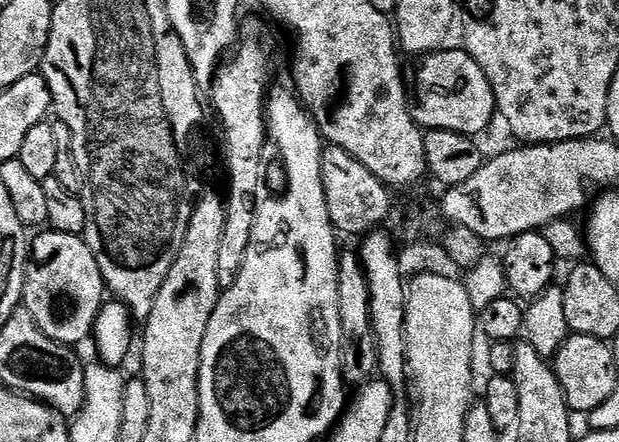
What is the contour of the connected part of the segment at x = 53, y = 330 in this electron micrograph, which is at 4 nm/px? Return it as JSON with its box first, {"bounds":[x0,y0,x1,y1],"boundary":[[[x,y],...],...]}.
{"bounds":[22,230,105,346],"boundary":[[[46,230],[29,244],[27,277],[23,283],[22,307],[33,314],[33,322],[49,339],[76,346],[90,337],[103,308],[105,273],[97,266],[97,252],[83,236]]]}

